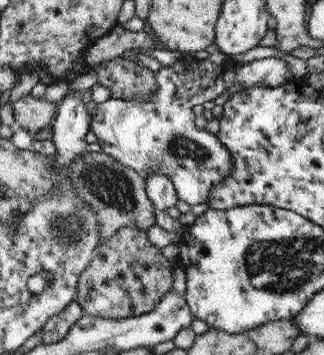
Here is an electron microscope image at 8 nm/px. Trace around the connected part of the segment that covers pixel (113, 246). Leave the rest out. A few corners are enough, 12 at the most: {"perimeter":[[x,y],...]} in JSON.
{"perimeter":[[120,227],[78,275],[84,314],[150,312],[175,264]]}

